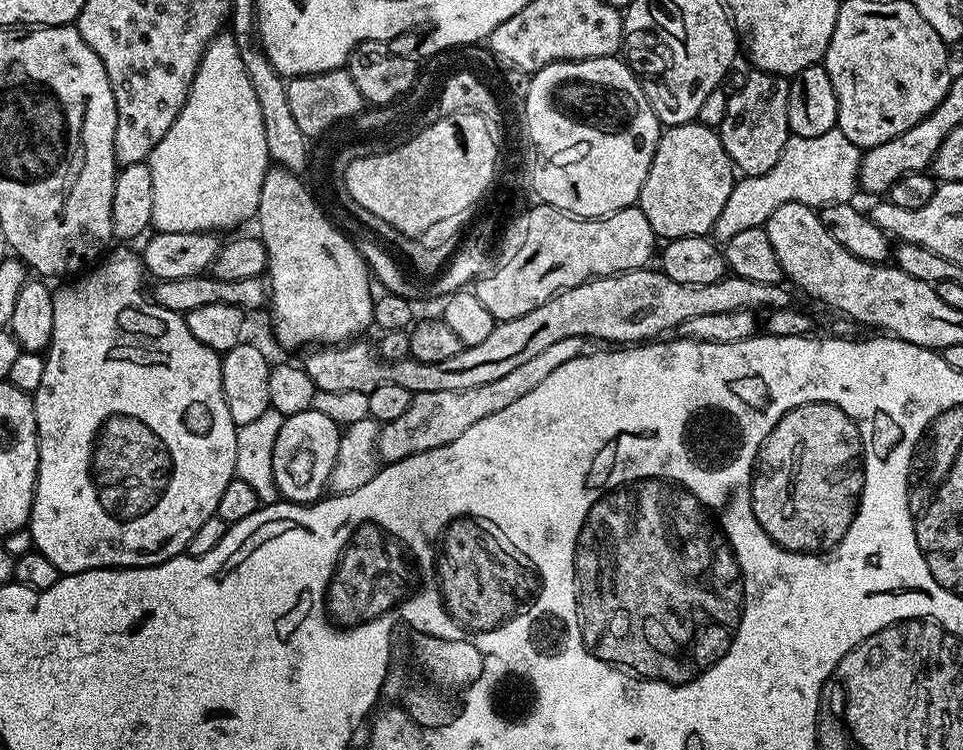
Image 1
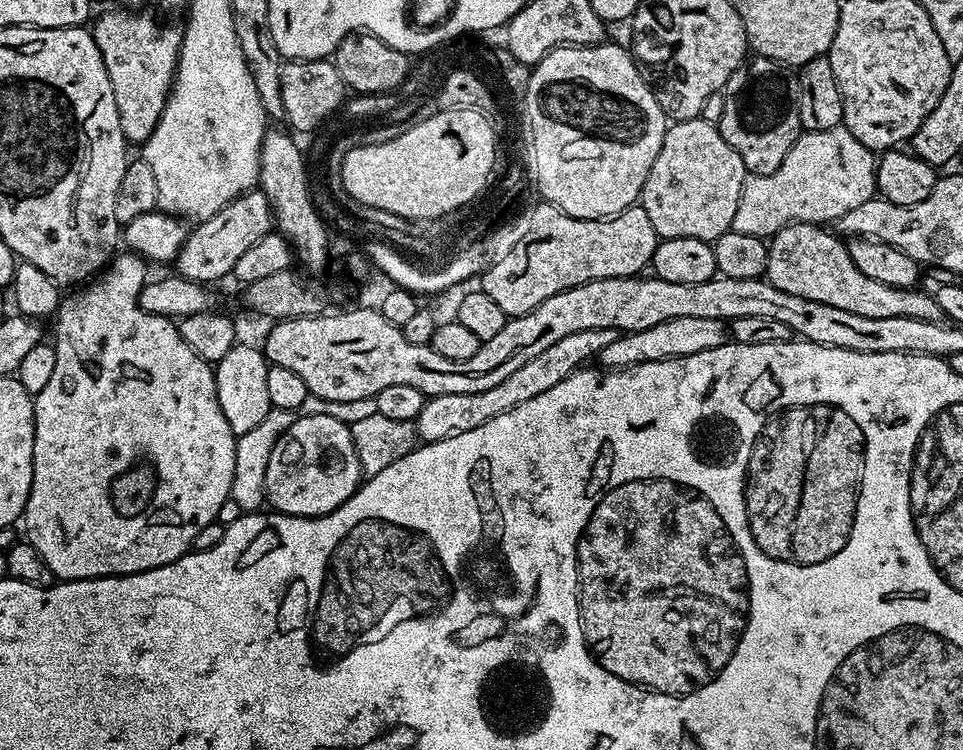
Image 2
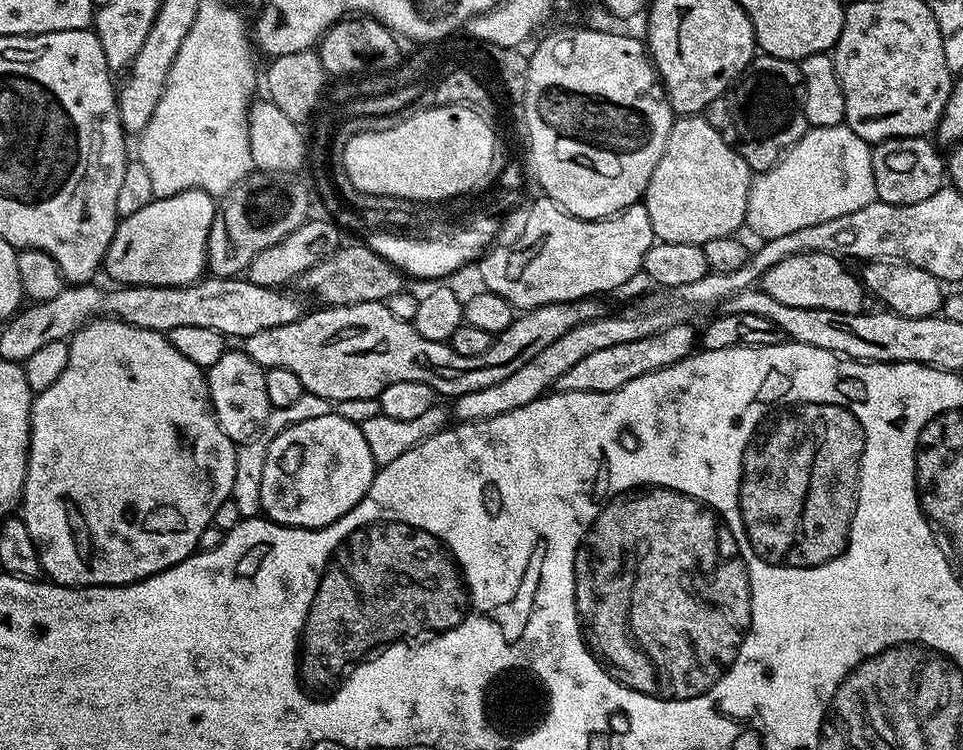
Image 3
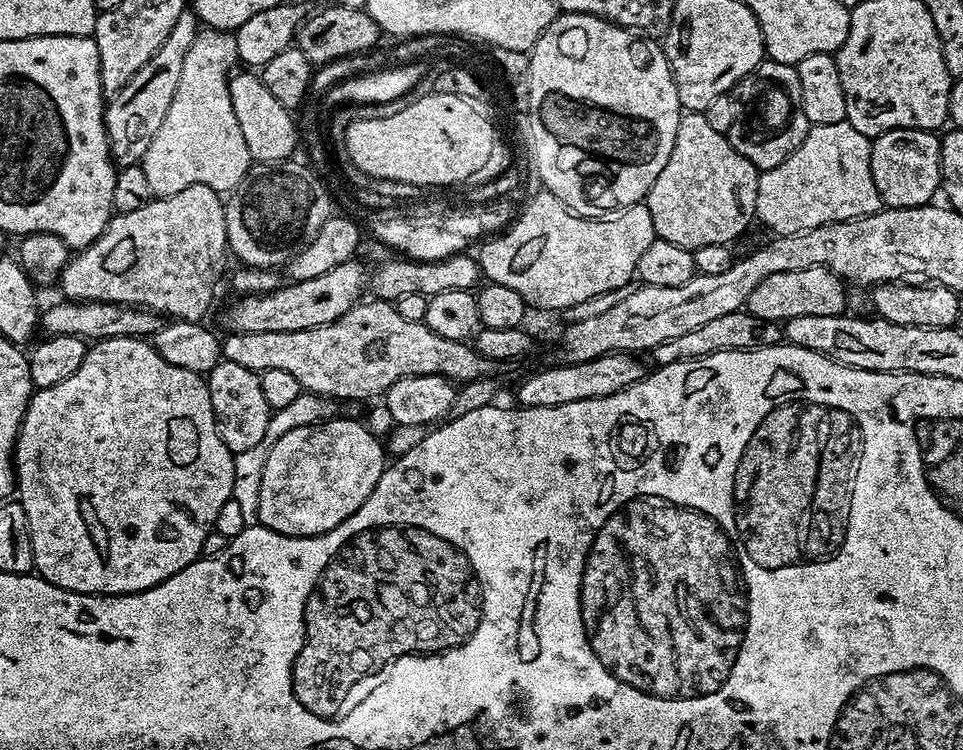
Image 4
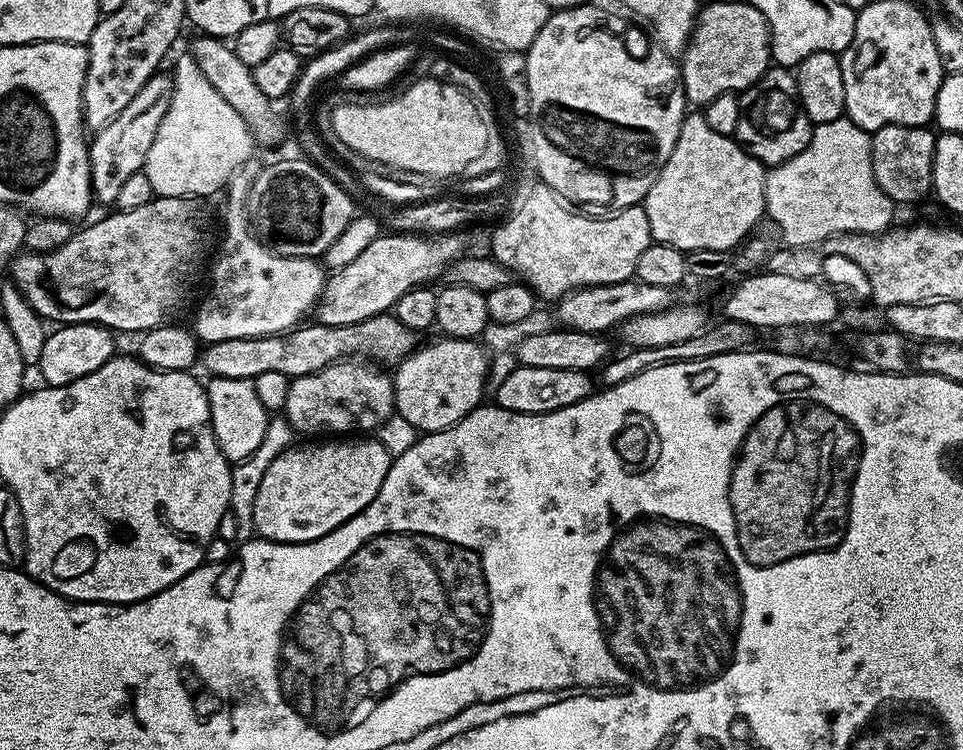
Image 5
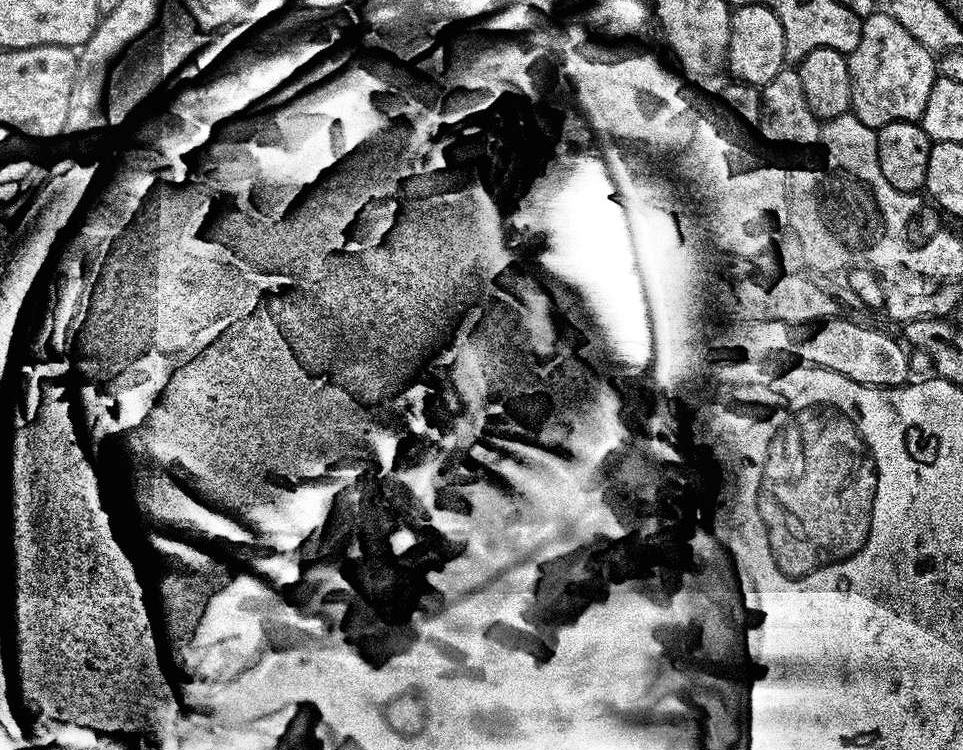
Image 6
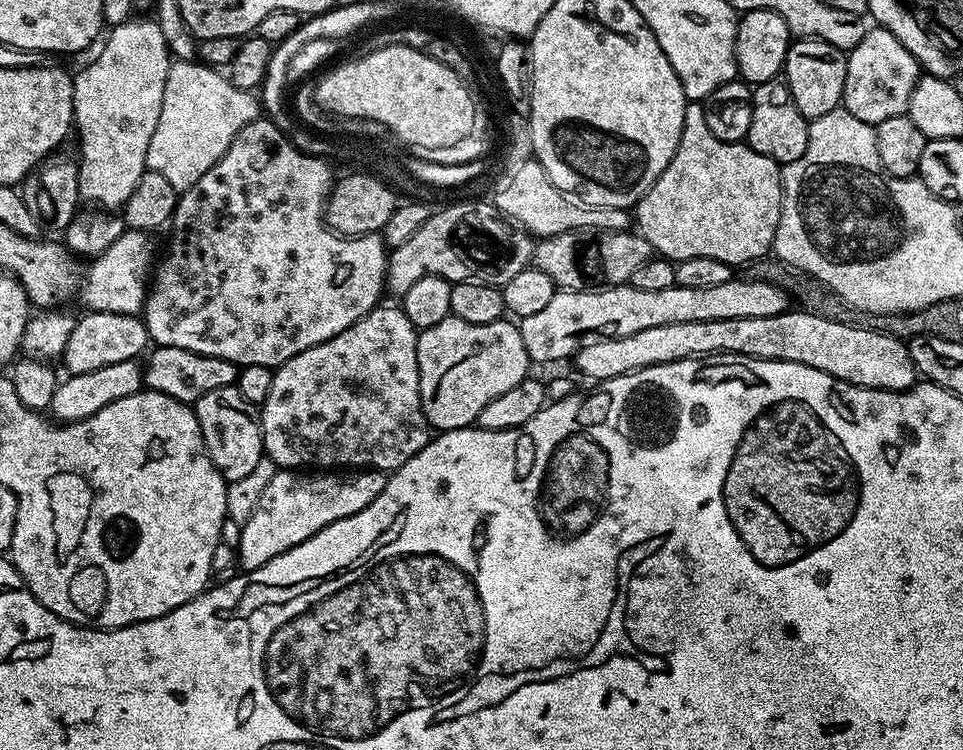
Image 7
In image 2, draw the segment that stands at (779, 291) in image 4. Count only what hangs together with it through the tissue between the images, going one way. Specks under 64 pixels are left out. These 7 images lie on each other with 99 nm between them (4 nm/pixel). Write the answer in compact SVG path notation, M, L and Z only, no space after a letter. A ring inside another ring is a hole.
M791 223L770 237L766 279L786 294L798 294L798 298L810 298L814 302L826 302L826 306L838 306L838 310L850 310L850 314L862 314L862 318L918 318L936 320L940 308L935 295L928 296L916 288L895 288L886 282L874 282L866 278L848 253L847 243L839 235L828 233L819 224Z

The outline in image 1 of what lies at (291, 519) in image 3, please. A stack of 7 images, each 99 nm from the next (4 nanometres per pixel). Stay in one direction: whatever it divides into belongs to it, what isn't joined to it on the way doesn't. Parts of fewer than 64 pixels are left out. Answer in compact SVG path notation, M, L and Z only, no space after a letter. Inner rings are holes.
M313 410L284 417L274 445L273 470L276 489L287 503L315 504L325 495L338 458L341 431L339 423Z

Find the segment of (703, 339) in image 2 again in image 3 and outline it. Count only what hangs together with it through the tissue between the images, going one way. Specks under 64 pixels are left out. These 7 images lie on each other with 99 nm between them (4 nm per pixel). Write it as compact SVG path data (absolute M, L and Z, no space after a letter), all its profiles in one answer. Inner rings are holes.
M691 323L679 324L670 330L638 338L635 342L622 342L618 346L606 346L606 350L594 350L594 354L586 354L586 358L582 358L575 366L570 366L570 370L566 370L562 378L558 378L555 391L616 392L622 386L626 386L626 382L642 378L642 374L674 366L674 362L686 359L697 347L698 332L692 327Z

